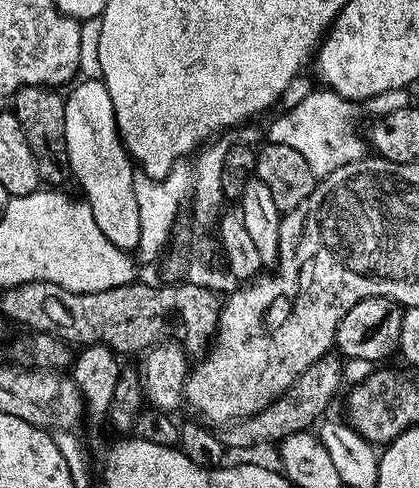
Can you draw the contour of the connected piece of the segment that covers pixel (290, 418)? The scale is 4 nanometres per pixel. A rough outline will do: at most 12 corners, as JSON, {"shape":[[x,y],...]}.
{"shape":[[320,357],[261,413],[233,423],[226,446],[279,443],[308,430],[343,384]]}

